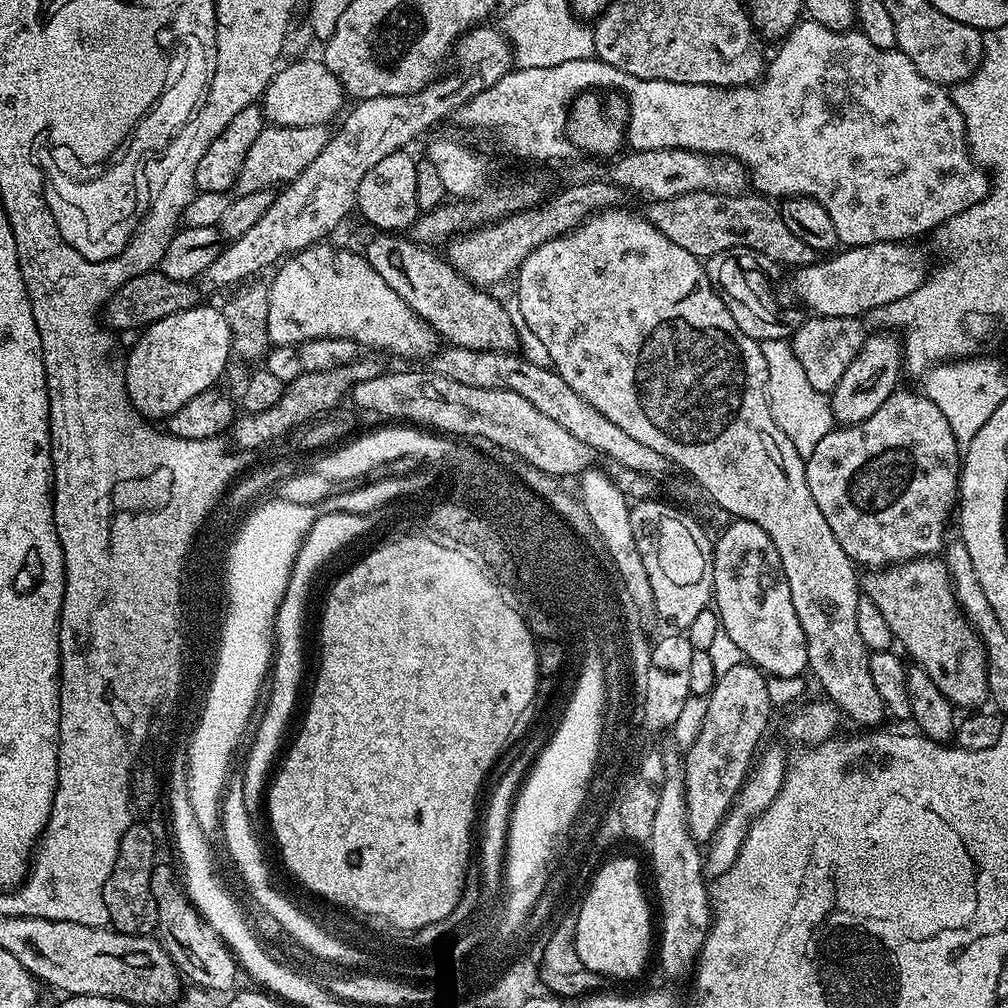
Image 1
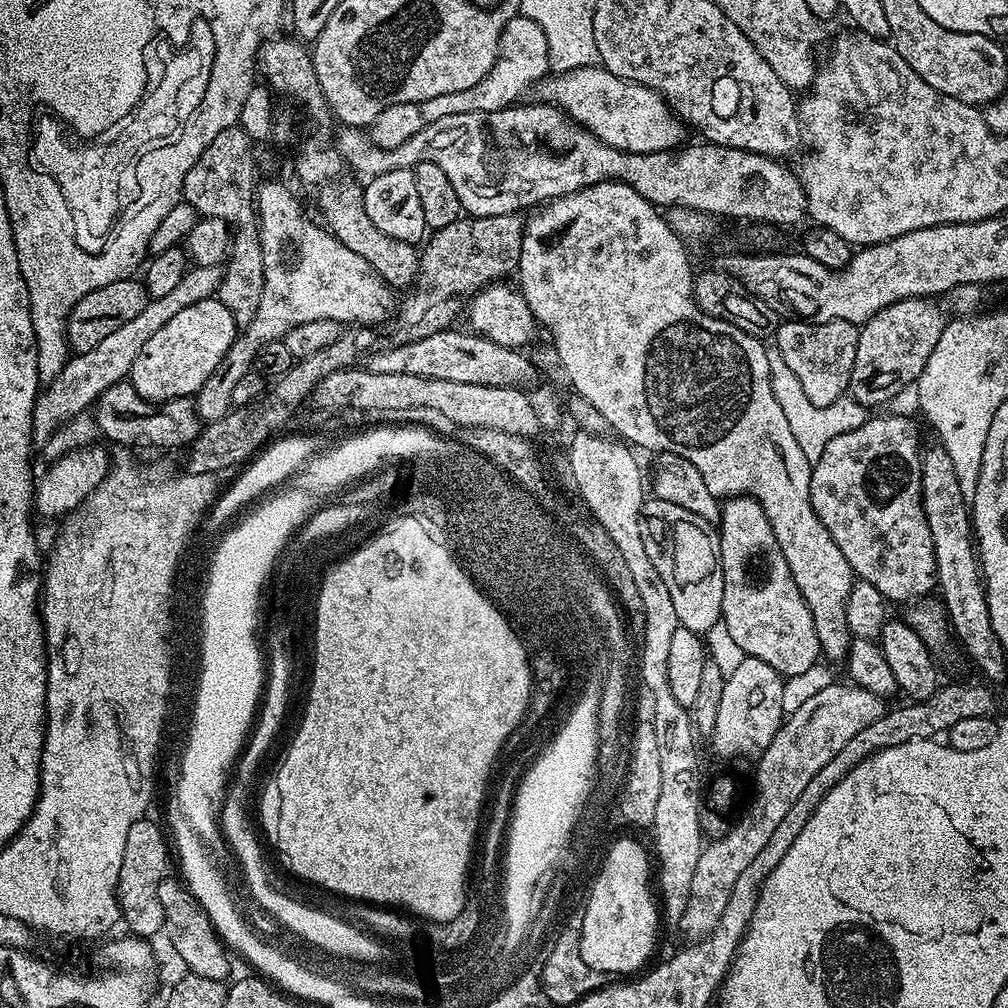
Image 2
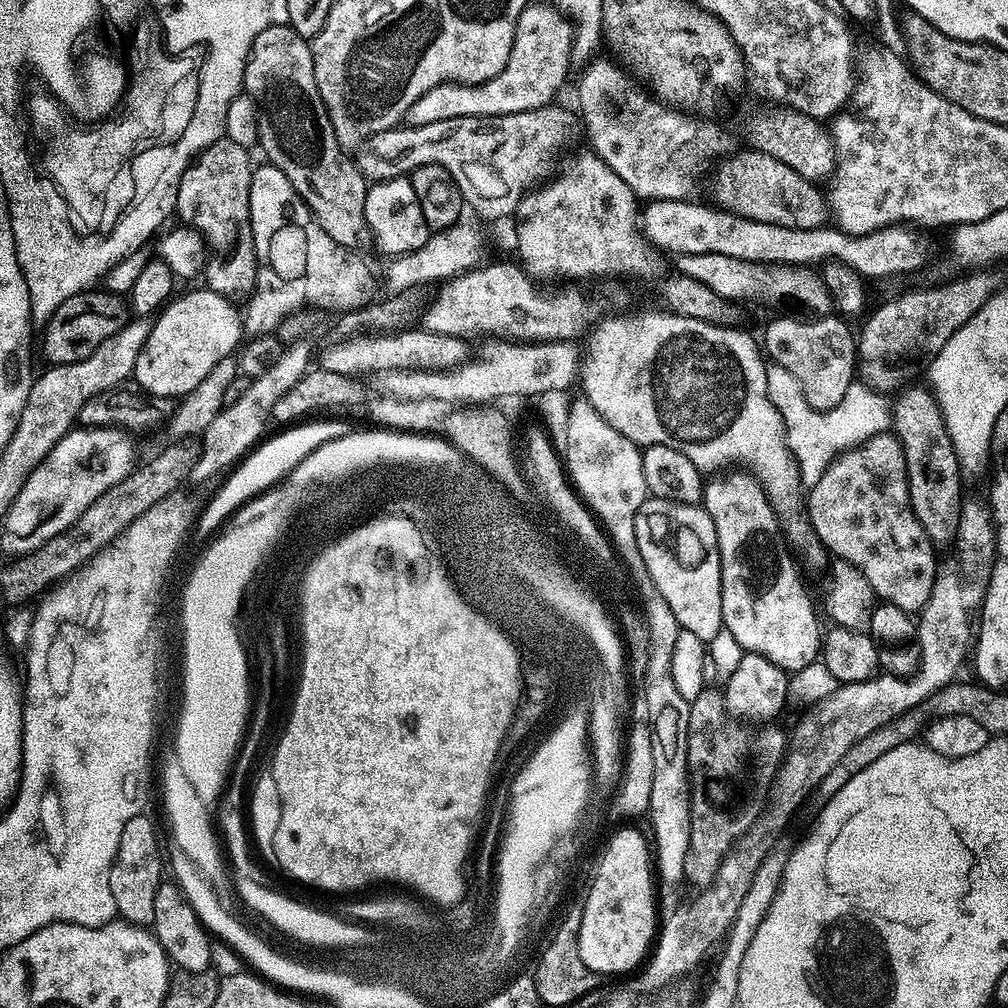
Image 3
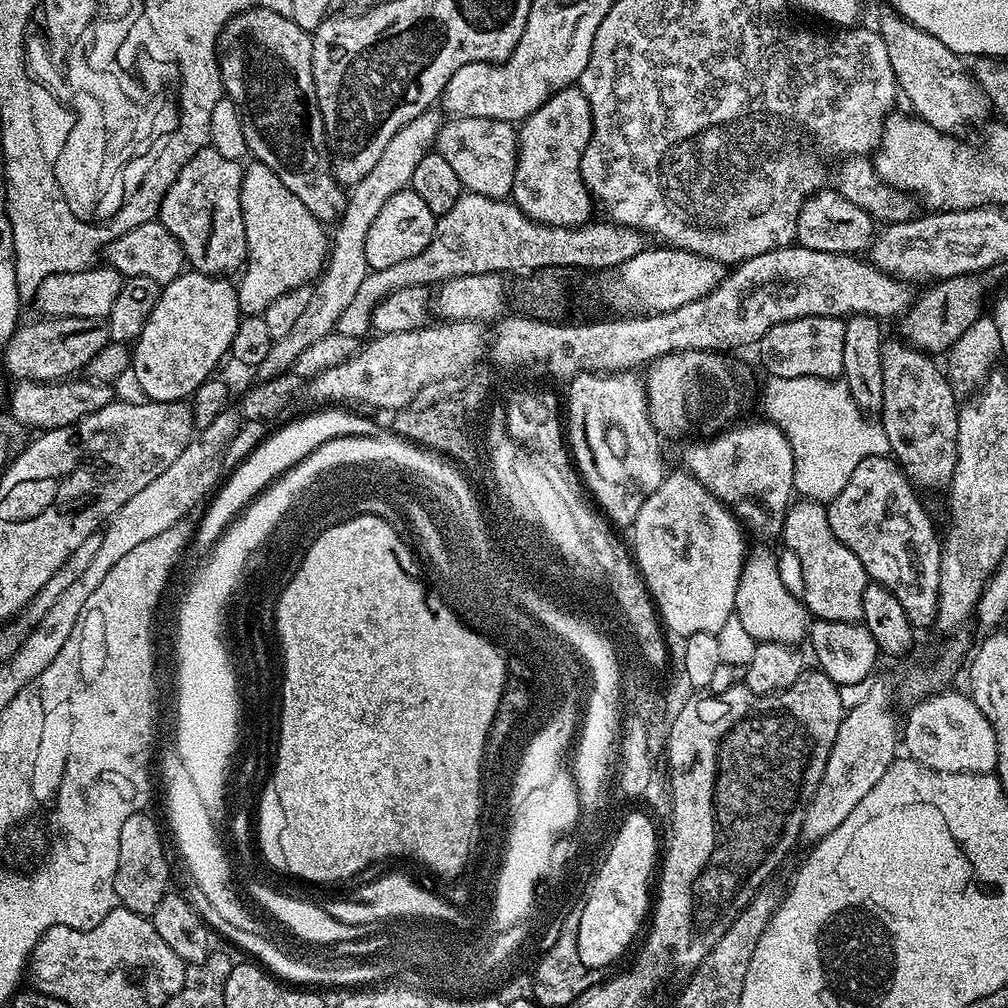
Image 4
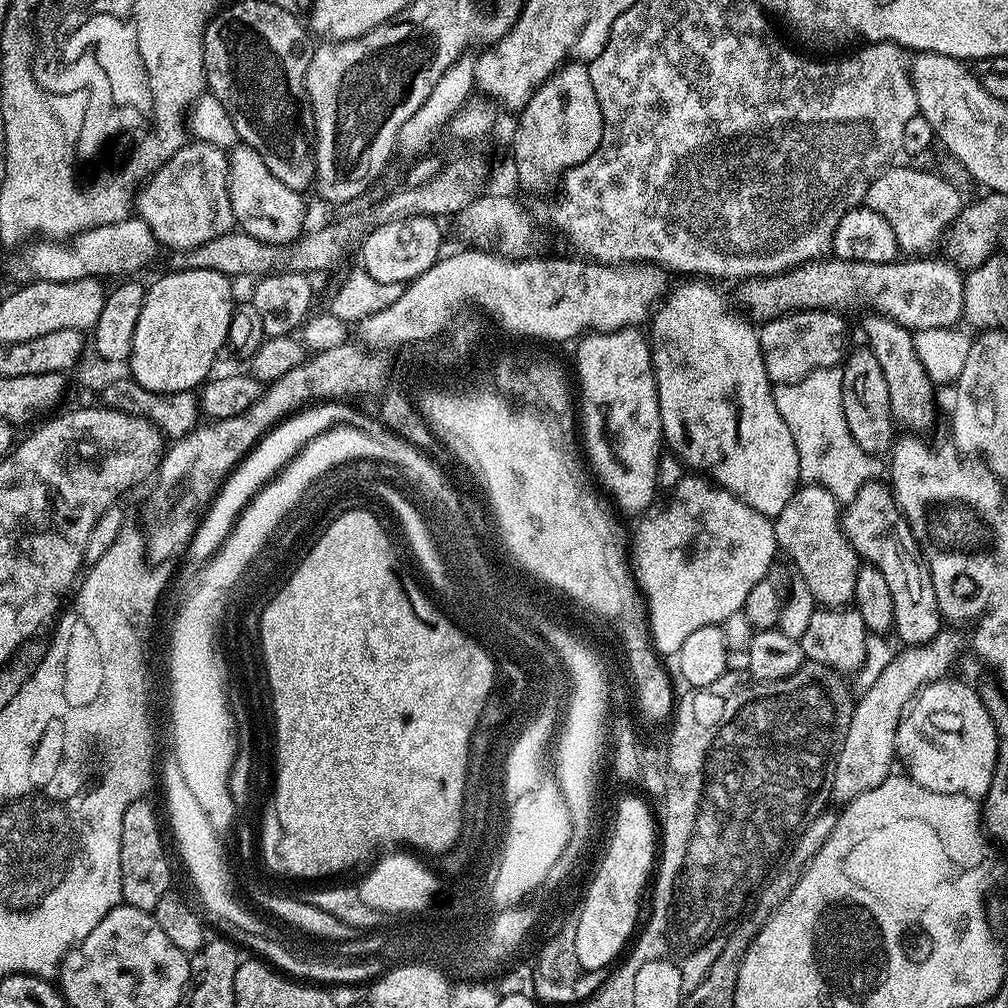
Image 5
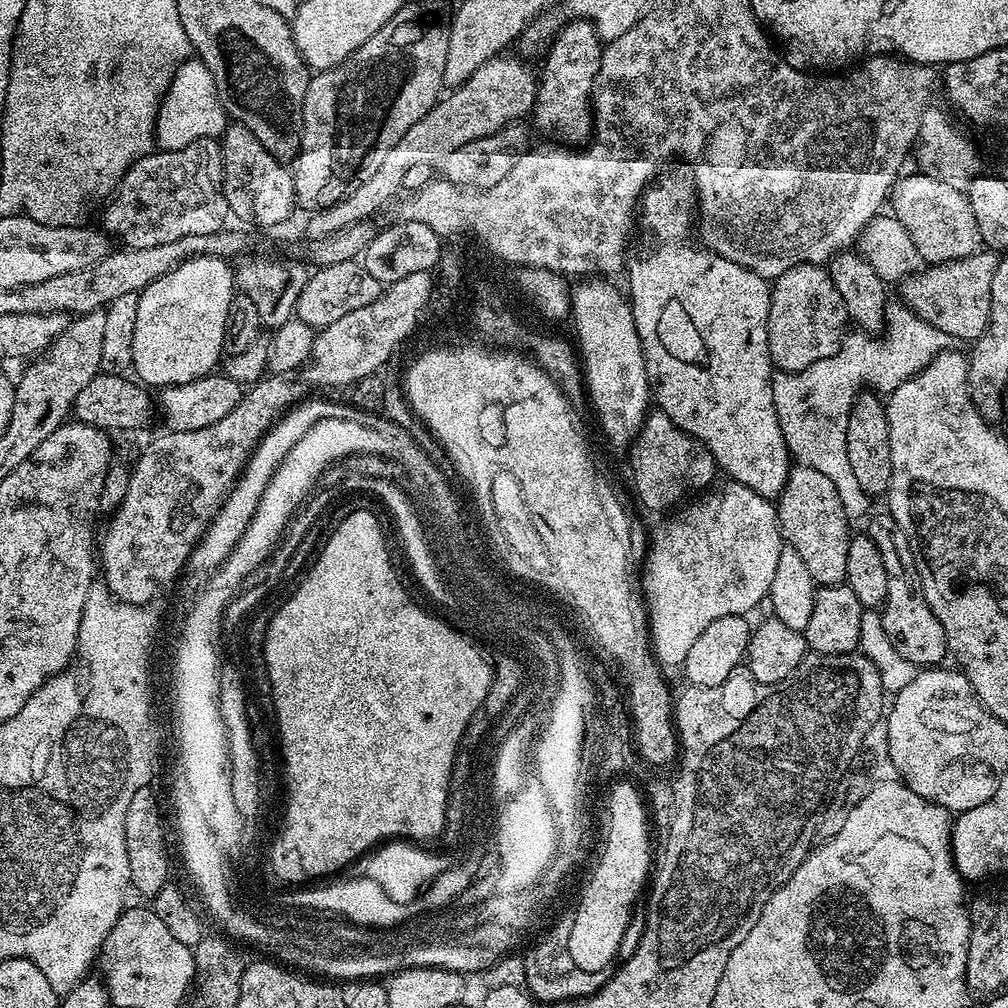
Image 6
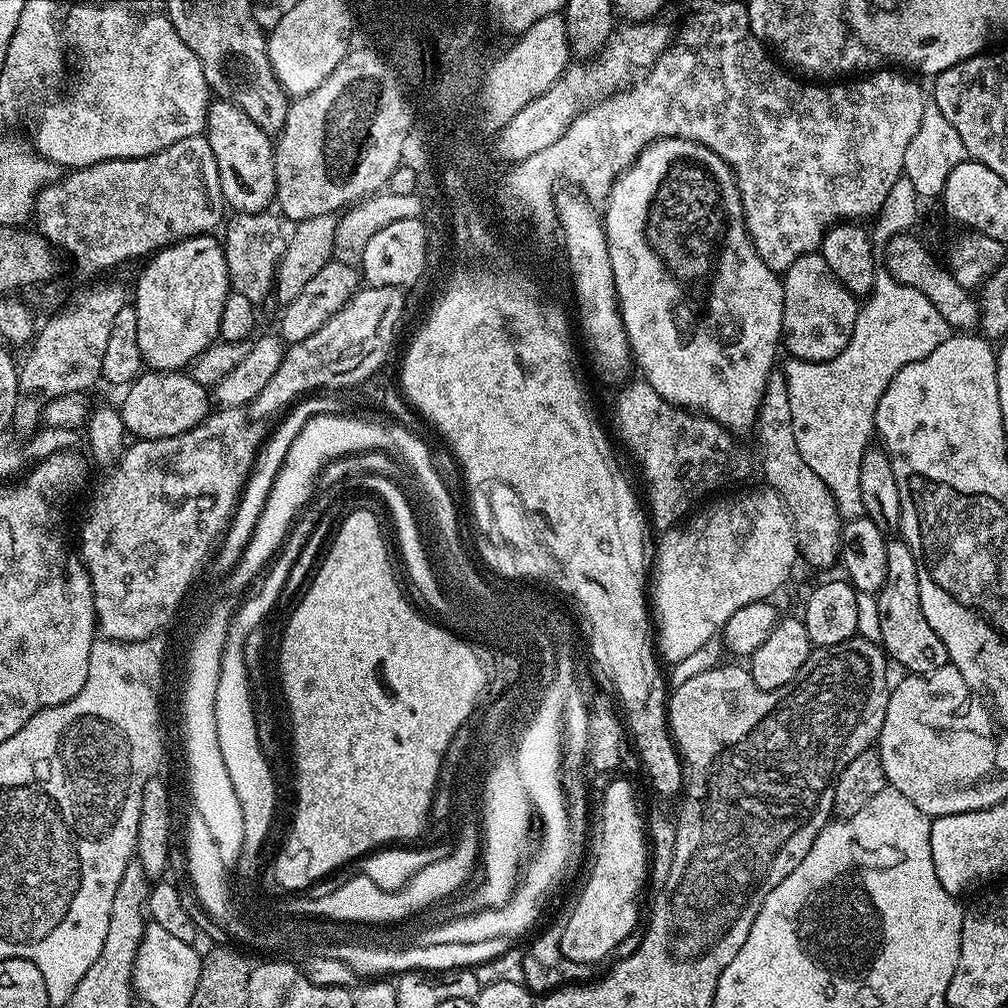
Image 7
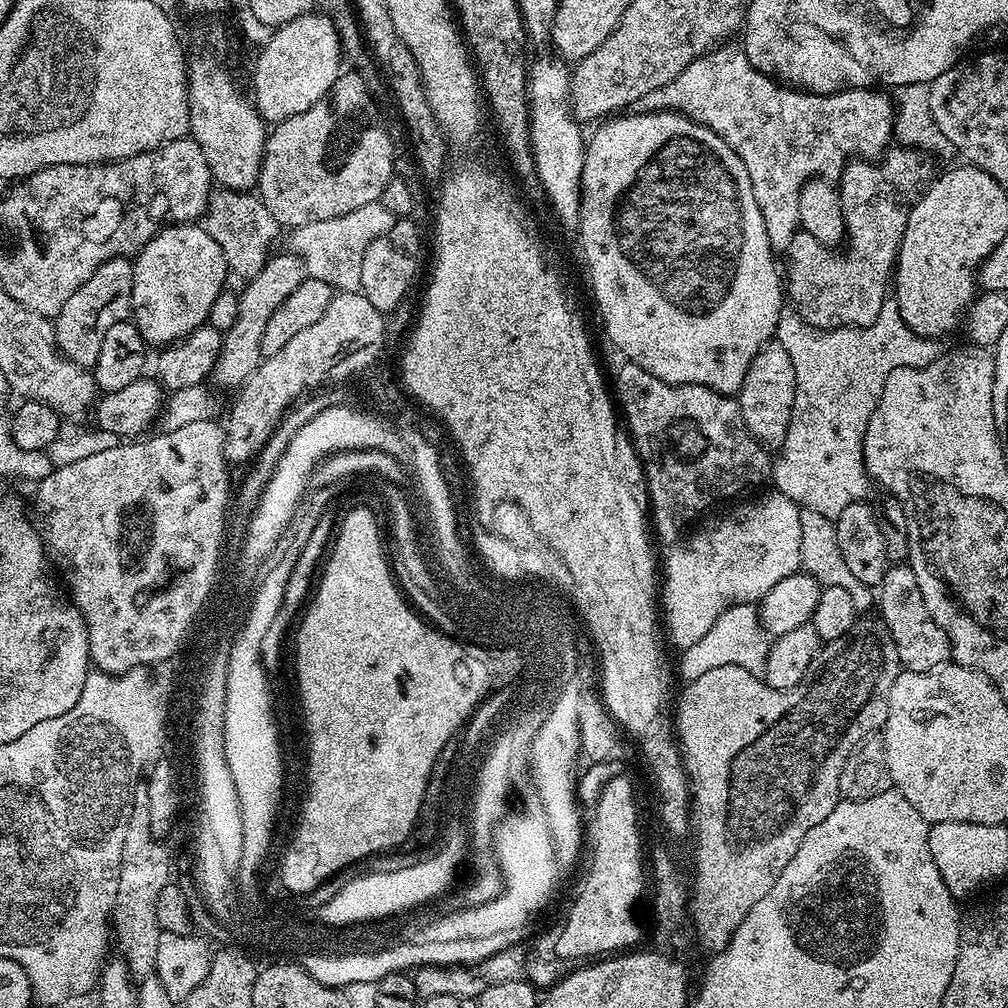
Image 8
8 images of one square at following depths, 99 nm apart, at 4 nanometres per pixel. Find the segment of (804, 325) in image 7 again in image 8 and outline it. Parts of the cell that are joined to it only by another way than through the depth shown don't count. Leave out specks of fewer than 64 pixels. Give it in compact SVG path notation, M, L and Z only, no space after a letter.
M896 146L885 151L875 162L868 158L856 158L845 164L838 177L838 191L842 218L846 225L846 248L849 248L849 252L828 248L803 230L797 231L791 248L786 252L786 296L791 307L799 312L805 323L817 330L831 330L849 326L869 328L876 321L890 296L890 281L894 276L896 254L900 251L910 209L923 196L925 188L933 179L931 162L933 163L923 152L907 146Z

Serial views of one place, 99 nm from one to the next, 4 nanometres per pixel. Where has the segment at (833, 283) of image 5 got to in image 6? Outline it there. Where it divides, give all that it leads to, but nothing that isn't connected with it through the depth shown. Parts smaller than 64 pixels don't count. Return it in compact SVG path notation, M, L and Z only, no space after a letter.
M982 248L973 255L950 263L933 264L915 272L899 285L903 303L918 318L946 333L949 339L974 342L985 332L990 318L990 287L1000 265L997 251Z

